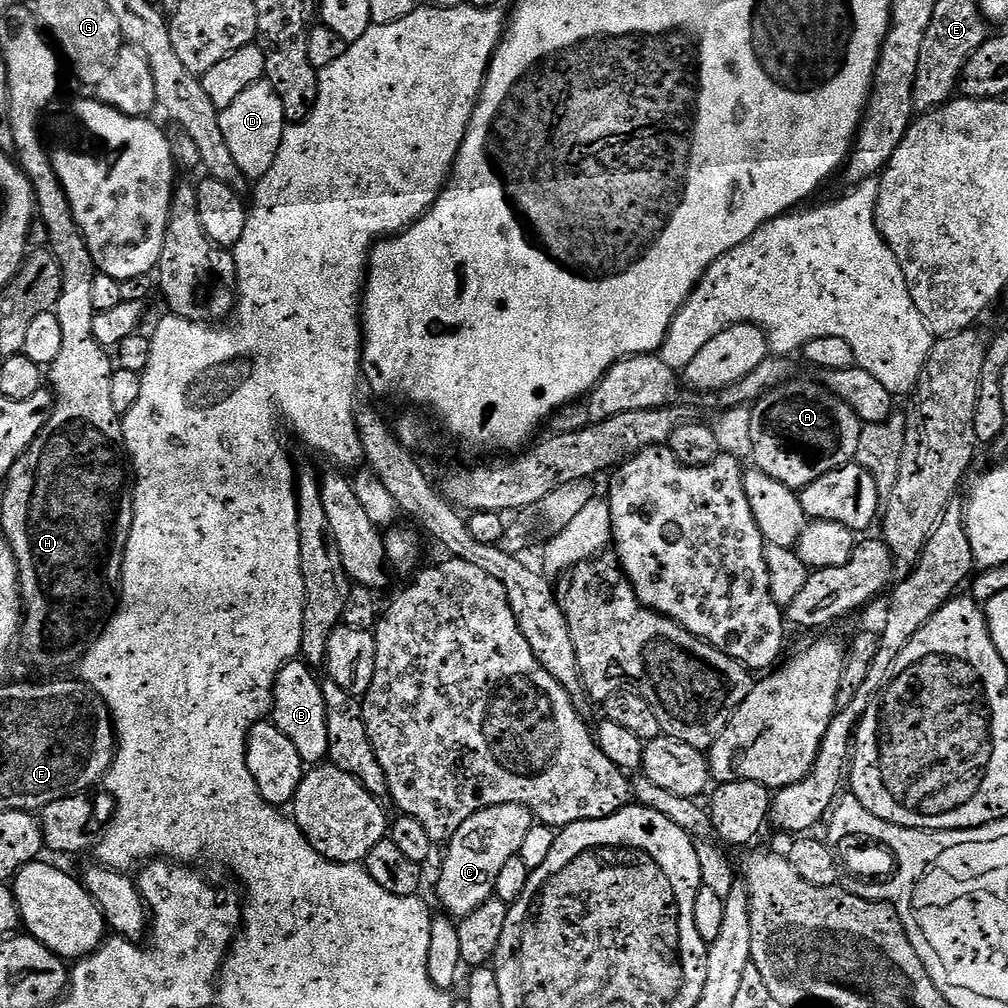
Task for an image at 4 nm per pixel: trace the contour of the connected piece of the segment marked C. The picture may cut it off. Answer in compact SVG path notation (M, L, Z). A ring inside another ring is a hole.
M503 804L482 810L474 818L466 818L452 839L447 841L448 853L440 868L440 881L436 884L436 896L445 913L453 918L474 914L478 906L493 899L496 894L498 874L510 858L520 855L520 847L530 834L534 817L528 808L517 804Z

